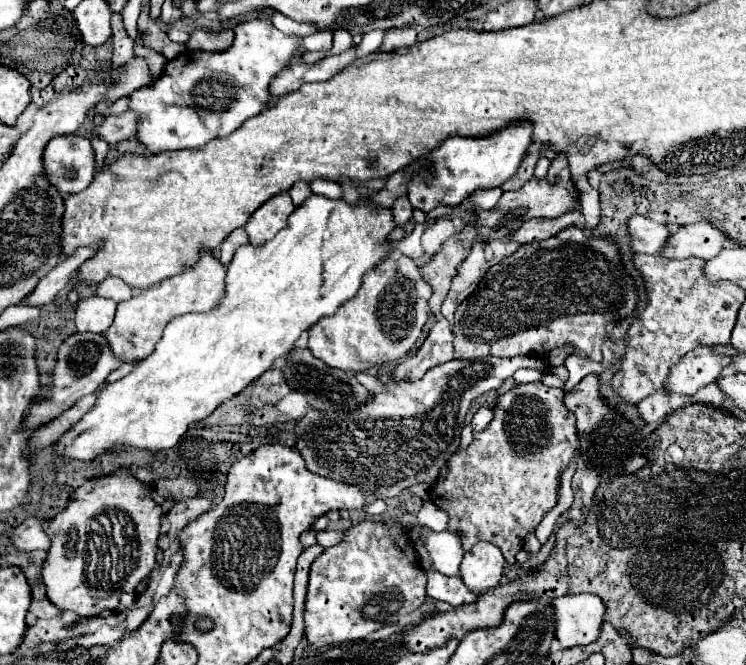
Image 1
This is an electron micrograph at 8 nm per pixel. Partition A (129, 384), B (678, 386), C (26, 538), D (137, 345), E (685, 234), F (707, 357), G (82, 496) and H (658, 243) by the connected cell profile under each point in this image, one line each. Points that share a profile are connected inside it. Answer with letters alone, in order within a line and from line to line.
A
B F
C
D
E
G
H

